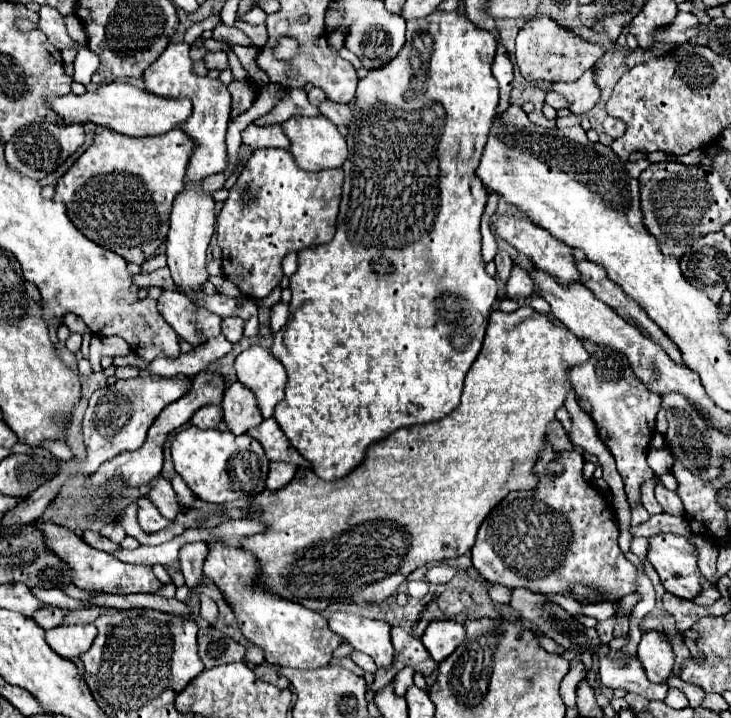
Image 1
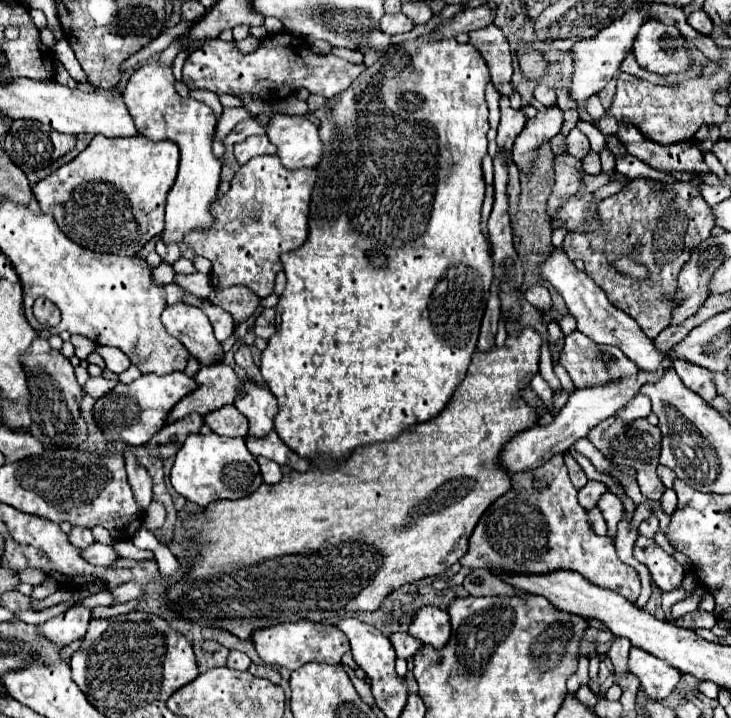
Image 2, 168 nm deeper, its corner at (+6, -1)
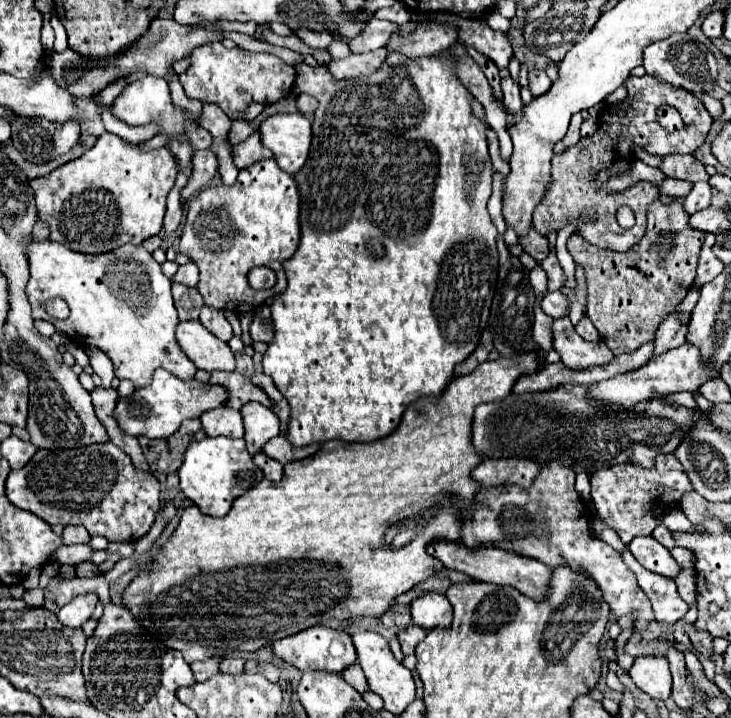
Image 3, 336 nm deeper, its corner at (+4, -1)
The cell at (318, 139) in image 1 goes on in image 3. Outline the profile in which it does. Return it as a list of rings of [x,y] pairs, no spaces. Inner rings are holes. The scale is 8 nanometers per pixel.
[[[291,113],[291,115],[269,115],[261,127],[259,127],[259,135],[261,135],[261,143],[273,151],[273,159],[277,161],[277,165],[285,171],[285,173],[297,173],[309,155],[309,147],[311,147],[311,123],[309,119],[305,119],[301,113]]]

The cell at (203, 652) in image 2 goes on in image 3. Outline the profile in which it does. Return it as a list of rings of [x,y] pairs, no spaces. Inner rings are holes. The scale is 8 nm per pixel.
[[[211,659],[211,661],[195,661],[191,663],[191,669],[195,673],[195,679],[199,683],[211,679],[217,671],[219,671],[219,659]]]

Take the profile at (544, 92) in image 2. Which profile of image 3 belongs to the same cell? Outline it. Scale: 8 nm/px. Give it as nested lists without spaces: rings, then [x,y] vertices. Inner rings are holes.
[[[529,71],[529,91],[539,97],[543,93],[547,93],[551,87],[551,79],[545,75],[545,71]]]

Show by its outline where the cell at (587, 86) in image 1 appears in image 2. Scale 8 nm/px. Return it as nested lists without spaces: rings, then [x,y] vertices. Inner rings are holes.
[[[567,109],[563,111],[564,114],[564,122],[561,127],[560,133],[563,135],[567,135],[571,129],[575,128],[575,123],[579,121],[579,113],[575,111],[575,109]]]

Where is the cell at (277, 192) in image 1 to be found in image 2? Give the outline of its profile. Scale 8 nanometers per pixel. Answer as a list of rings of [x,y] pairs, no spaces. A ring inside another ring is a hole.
[[[261,155],[251,157],[233,177],[229,193],[221,195],[213,205],[211,213],[215,217],[213,229],[201,231],[201,233],[189,233],[185,237],[185,243],[193,247],[193,251],[201,257],[207,257],[213,263],[211,271],[211,283],[215,287],[231,287],[231,285],[245,285],[249,287],[257,297],[267,297],[273,293],[275,287],[275,275],[283,269],[279,255],[285,251],[293,251],[301,247],[309,237],[309,205],[311,205],[311,193],[313,185],[317,181],[315,169],[285,169],[277,155]]]

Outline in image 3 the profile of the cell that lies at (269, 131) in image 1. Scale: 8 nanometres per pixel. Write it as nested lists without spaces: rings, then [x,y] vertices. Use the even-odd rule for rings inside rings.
[[[253,133],[243,143],[233,147],[233,163],[237,169],[245,169],[261,159],[271,159],[271,157],[273,157],[273,153],[261,145],[259,133]]]

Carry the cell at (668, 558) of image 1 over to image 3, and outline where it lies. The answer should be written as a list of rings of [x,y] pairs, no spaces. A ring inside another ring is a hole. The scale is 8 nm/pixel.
[[[651,535],[649,537],[635,537],[629,543],[629,551],[633,553],[633,557],[649,571],[657,573],[657,575],[665,575],[665,577],[677,577],[677,573],[681,571],[681,567],[677,565],[677,561],[671,557],[669,549],[663,547],[659,541],[655,541]]]

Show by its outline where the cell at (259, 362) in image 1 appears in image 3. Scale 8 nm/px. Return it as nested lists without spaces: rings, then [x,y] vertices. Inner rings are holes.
[[[247,403],[241,409],[243,421],[245,421],[245,441],[247,441],[247,451],[251,455],[257,455],[263,451],[263,445],[279,435],[279,419],[277,415],[267,409],[261,403]]]

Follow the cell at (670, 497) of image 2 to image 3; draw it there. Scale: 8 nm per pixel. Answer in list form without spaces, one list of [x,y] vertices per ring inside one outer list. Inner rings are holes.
[[[671,509],[665,517],[663,517],[663,525],[669,527],[671,531],[697,531],[697,525],[693,525],[685,513],[681,509]]]

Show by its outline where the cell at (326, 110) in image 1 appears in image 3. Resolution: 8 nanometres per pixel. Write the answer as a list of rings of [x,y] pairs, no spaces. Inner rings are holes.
[[[299,95],[299,99],[297,99],[297,109],[299,109],[301,113],[315,113],[315,109],[317,109],[317,99],[311,97],[311,95]]]

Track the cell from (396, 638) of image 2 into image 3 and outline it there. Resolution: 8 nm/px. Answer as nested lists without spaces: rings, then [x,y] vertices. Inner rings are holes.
[[[409,623],[397,637],[399,637],[399,643],[403,647],[403,655],[413,655],[415,653],[415,647],[417,643],[427,635],[425,629],[419,629],[419,625],[415,623]]]

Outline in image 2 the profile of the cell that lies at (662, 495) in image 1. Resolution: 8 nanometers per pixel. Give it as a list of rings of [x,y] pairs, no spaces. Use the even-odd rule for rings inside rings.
[[[637,419],[633,423],[623,425],[621,421],[601,421],[599,425],[595,425],[589,431],[589,441],[609,459],[615,463],[623,463],[623,465],[631,465],[637,469],[637,481],[639,481],[639,489],[647,499],[655,499],[659,501],[665,485],[661,483],[661,479],[655,473],[655,467],[659,465],[659,449],[661,449],[661,433],[657,427],[649,425],[647,419]]]

